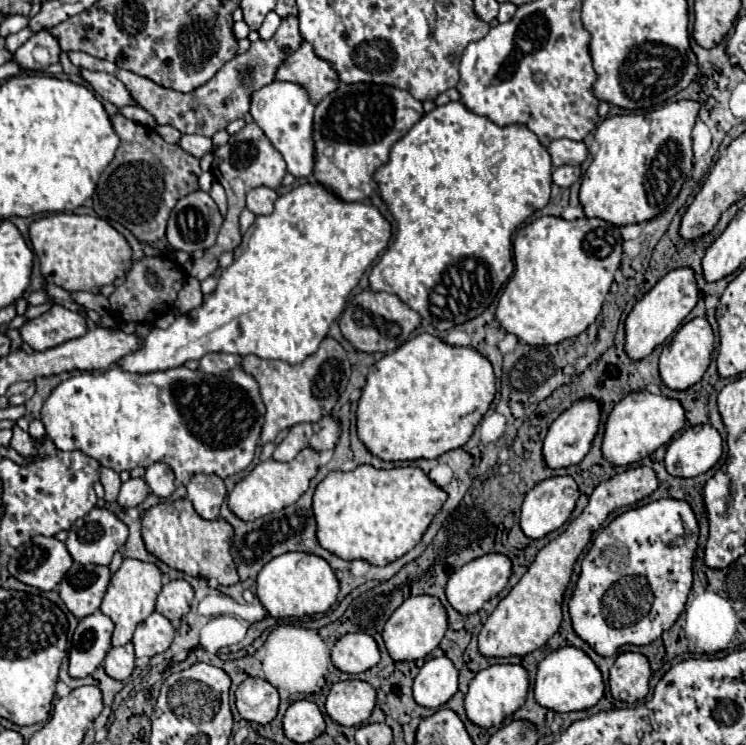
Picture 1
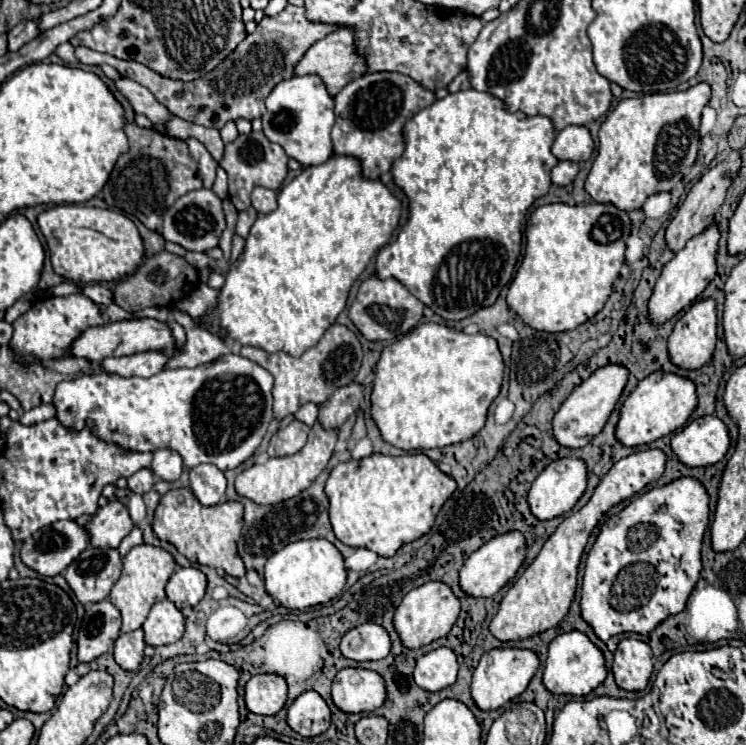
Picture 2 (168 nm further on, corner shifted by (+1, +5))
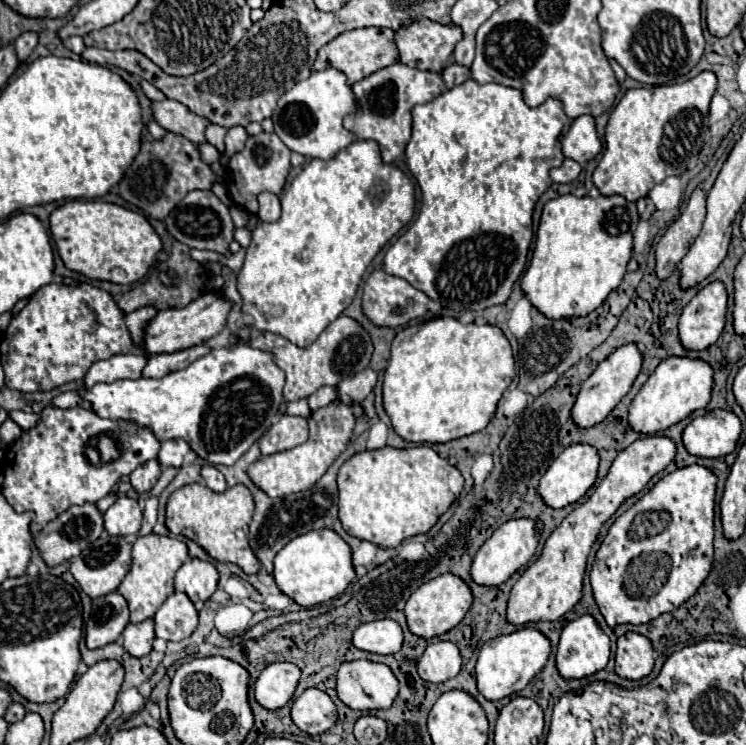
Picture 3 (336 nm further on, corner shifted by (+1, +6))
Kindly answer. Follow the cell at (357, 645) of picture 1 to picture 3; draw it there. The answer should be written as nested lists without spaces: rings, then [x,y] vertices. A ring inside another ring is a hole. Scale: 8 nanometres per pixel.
[[[380,619],[372,623],[362,623],[354,631],[354,645],[370,653],[396,653],[402,647],[404,631],[394,619]]]

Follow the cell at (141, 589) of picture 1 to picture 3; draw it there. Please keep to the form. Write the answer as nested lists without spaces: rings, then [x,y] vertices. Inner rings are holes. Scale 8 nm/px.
[[[144,535],[138,537],[134,543],[132,551],[134,563],[130,573],[124,577],[124,581],[118,587],[118,593],[126,597],[128,607],[130,607],[130,621],[140,623],[148,617],[154,617],[158,607],[166,601],[170,593],[174,593],[174,575],[180,569],[180,565],[190,557],[188,547],[184,541],[168,537],[168,535]]]

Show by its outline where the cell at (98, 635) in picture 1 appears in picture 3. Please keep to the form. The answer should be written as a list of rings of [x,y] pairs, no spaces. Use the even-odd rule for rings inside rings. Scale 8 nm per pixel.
[[[118,591],[94,599],[92,615],[86,623],[86,645],[90,649],[96,649],[118,641],[128,623],[130,611],[126,599]]]

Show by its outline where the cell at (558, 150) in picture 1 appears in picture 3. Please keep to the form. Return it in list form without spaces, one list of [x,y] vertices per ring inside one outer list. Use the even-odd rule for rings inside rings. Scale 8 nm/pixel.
[[[582,115],[574,119],[570,131],[562,137],[562,151],[564,157],[586,165],[602,151],[602,141],[596,133],[596,121],[590,115]]]

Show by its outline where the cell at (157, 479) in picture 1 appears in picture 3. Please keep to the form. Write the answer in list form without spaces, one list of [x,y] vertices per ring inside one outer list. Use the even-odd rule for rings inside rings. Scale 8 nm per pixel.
[[[174,439],[174,441],[164,441],[158,453],[158,461],[164,467],[180,467],[186,453],[190,451],[190,445],[182,439]]]

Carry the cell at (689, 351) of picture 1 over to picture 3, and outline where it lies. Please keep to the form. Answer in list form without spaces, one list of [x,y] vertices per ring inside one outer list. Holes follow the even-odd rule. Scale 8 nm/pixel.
[[[712,281],[700,289],[684,307],[678,323],[680,341],[686,349],[706,349],[722,333],[728,311],[728,293],[722,281]]]

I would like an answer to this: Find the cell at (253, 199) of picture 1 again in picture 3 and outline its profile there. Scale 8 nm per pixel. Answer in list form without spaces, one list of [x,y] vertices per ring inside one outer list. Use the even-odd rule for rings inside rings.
[[[260,193],[260,211],[258,217],[260,221],[278,221],[282,209],[280,209],[280,199],[274,193]]]

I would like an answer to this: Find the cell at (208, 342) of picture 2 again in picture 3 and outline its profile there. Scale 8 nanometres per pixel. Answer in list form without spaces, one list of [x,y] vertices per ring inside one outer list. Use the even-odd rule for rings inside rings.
[[[196,345],[196,347],[176,351],[176,353],[170,353],[170,355],[156,355],[156,357],[152,355],[146,363],[146,369],[142,369],[142,377],[164,377],[166,373],[188,367],[192,361],[206,355],[208,351],[210,351],[208,345]]]

